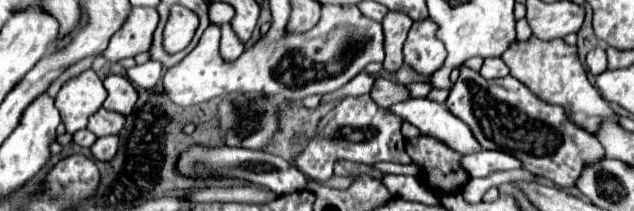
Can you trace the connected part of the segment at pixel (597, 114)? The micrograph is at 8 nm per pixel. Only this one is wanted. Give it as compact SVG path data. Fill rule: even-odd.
M534 35L526 41L514 41L514 43L516 45L510 45L510 49L506 49L506 53L502 53L500 59L510 67L510 75L520 83L524 83L540 99L544 99L546 103L562 105L570 115L570 119L580 127L588 129L590 133L598 129L598 123L602 119L616 121L610 105L600 97L598 89L588 81L586 71L582 69L582 63L578 59L576 47L566 45L562 39L542 41Z

